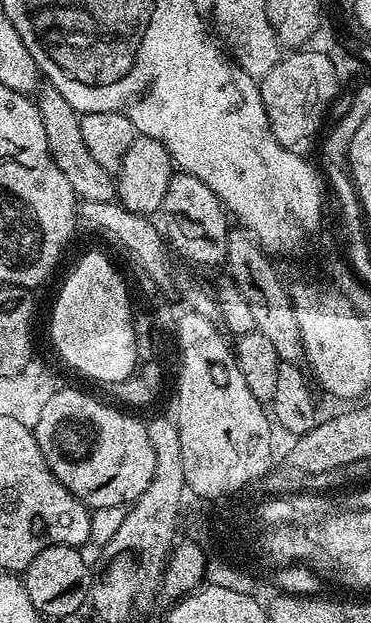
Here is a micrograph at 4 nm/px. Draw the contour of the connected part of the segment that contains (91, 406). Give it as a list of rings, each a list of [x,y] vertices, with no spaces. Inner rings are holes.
[[[57,388],[38,416],[38,423],[31,428],[59,484],[63,484],[63,488],[67,488],[67,492],[75,495],[90,511],[136,502],[147,490],[155,472],[155,450],[147,434],[145,422],[129,415],[132,413],[113,406],[108,406],[107,403],[100,402],[81,390]]]

